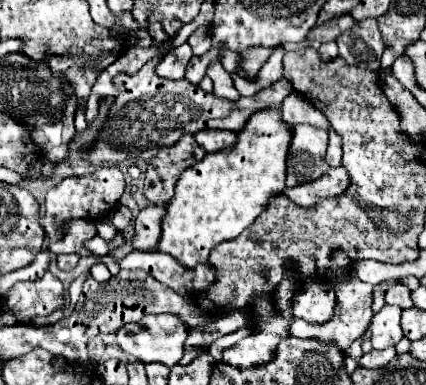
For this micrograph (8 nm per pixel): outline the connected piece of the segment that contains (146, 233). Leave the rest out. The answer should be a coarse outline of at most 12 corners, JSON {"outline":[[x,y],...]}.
{"outline":[[146,206],[134,226],[136,250],[158,244],[166,206]]}

